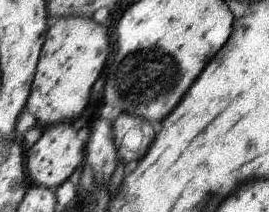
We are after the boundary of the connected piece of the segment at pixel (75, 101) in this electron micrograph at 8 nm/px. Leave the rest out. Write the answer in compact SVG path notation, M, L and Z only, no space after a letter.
M60 18L54 26L47 29L45 49L41 53L41 63L38 64L32 94L25 110L44 128L74 120L86 108L90 88L98 80L108 56L110 40L106 26L96 24L92 18Z

